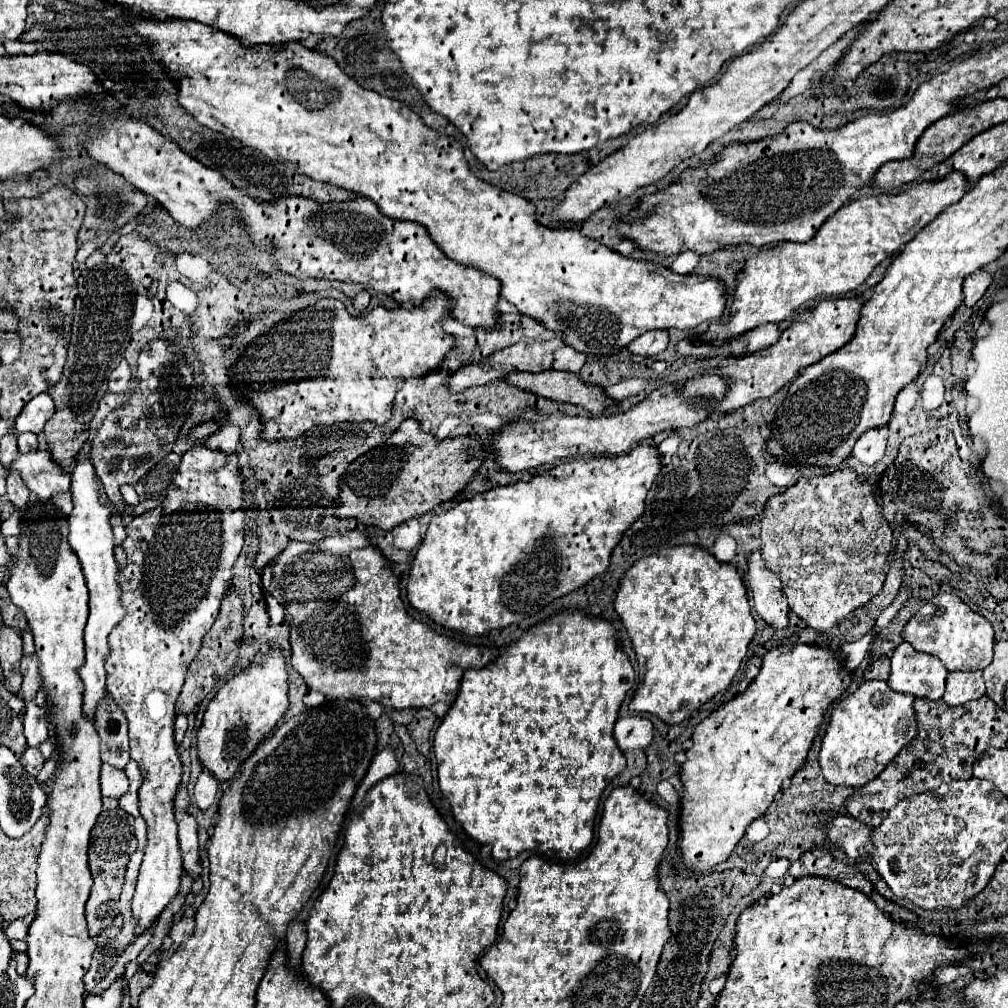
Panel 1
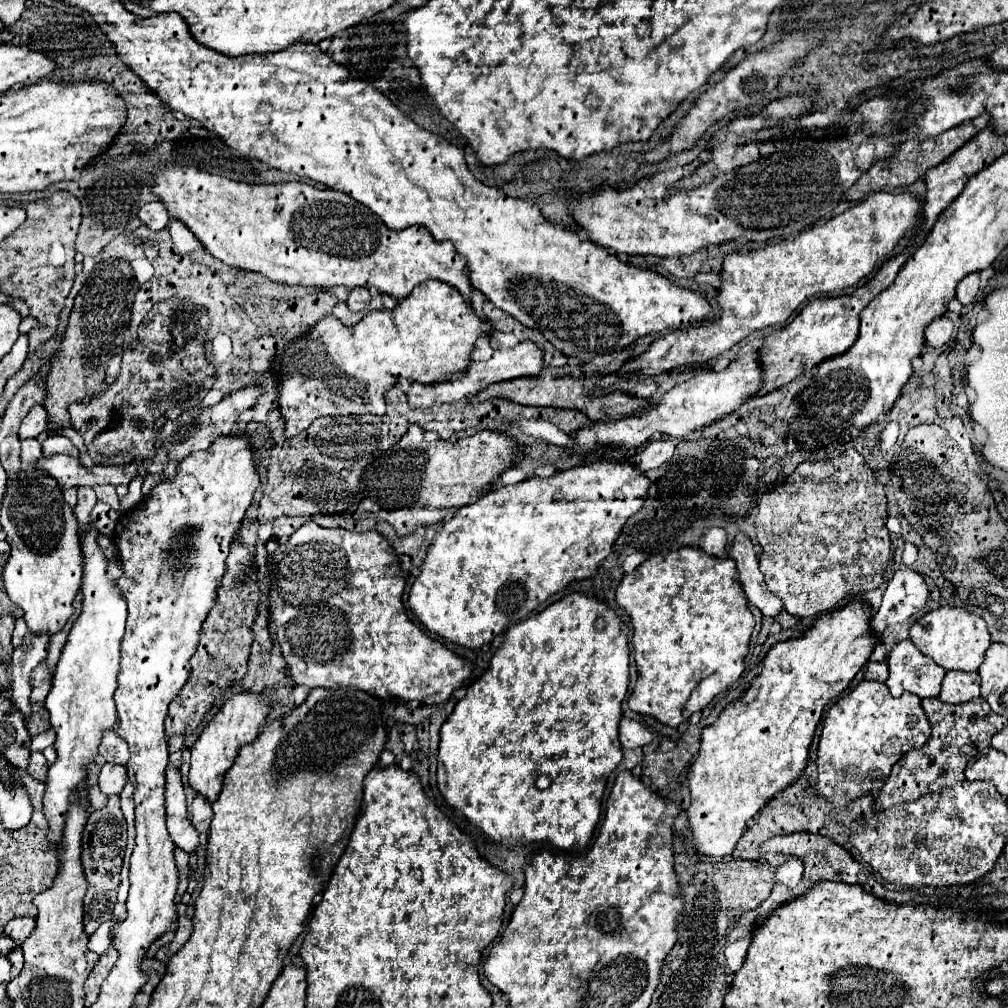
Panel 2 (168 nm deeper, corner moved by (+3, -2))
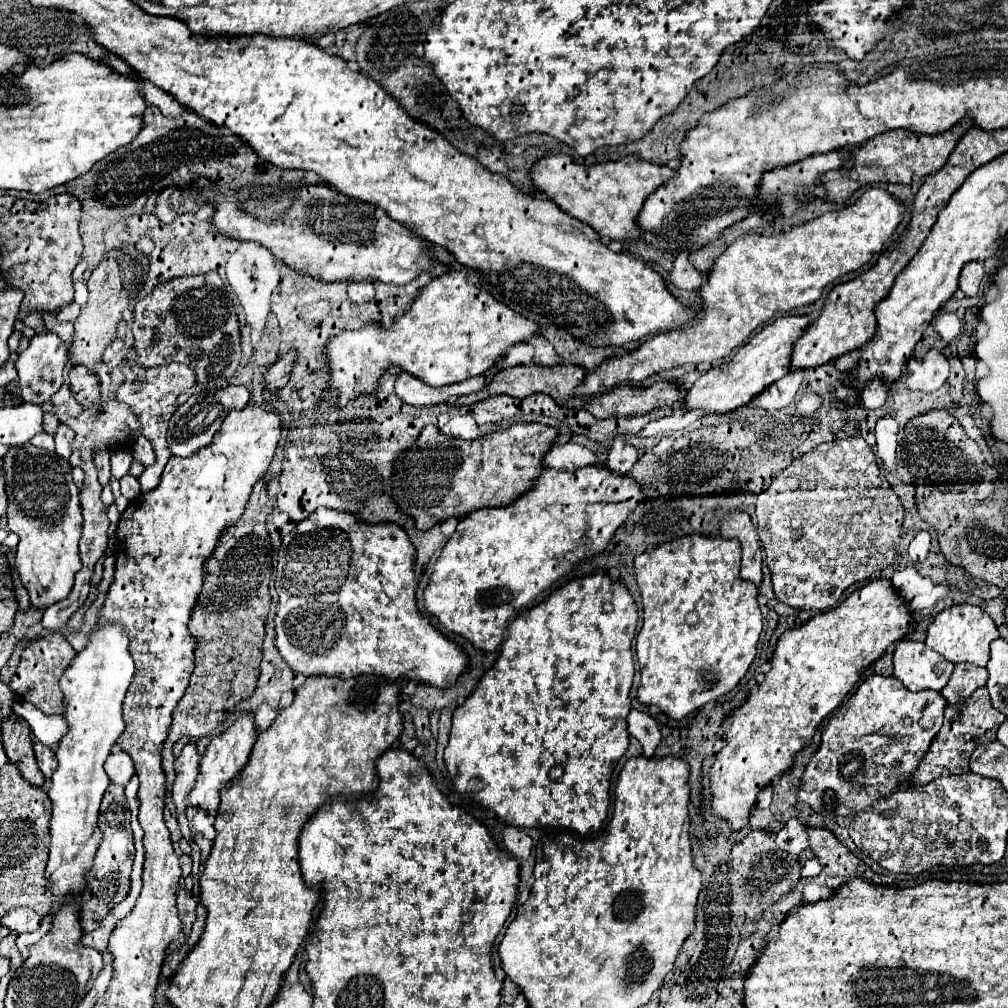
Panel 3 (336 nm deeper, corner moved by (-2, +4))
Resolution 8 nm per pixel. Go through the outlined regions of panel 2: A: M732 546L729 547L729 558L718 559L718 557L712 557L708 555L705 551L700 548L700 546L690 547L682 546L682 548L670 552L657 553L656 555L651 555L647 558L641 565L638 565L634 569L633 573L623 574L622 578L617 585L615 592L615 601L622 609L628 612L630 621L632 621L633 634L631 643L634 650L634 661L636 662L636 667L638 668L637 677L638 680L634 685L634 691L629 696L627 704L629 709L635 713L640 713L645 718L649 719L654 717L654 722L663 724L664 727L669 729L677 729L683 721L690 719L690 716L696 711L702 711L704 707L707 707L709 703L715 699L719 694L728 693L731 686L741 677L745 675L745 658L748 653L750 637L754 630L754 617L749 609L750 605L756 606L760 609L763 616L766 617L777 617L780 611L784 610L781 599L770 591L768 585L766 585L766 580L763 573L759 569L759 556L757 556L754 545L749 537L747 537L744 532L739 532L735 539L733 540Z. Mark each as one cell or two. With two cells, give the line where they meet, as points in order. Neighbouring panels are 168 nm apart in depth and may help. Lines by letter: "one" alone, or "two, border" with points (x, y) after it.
A: two, border (729, 558), (735, 563), (735, 579), (739, 583), (749, 605)

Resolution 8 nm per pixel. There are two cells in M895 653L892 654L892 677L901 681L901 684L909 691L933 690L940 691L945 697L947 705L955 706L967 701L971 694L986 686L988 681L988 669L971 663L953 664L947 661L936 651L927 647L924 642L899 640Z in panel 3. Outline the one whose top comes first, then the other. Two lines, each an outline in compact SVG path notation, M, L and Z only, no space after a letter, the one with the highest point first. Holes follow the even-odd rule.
M899 640L892 654L892 677L909 691L942 691L953 672L954 664L947 661L924 642Z
M971 663L954 664L953 672L943 687L941 695L945 697L947 705L955 706L967 701L971 694L986 686L988 669Z

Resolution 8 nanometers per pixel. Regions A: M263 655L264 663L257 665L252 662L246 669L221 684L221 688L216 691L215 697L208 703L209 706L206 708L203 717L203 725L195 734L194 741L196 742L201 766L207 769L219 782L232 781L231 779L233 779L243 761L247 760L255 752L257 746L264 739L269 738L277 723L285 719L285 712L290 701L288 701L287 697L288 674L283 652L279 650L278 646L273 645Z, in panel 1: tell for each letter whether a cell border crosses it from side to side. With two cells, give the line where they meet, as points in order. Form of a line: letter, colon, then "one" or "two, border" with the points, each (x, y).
A: one

